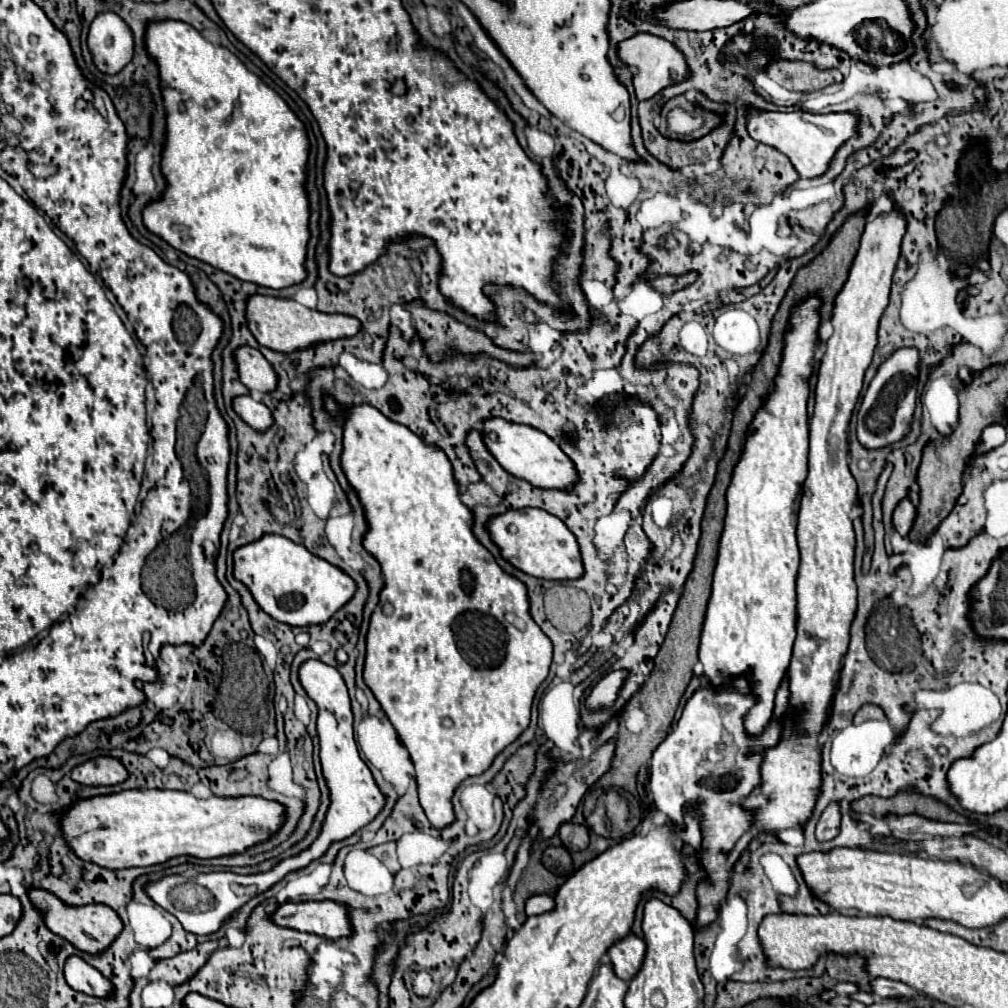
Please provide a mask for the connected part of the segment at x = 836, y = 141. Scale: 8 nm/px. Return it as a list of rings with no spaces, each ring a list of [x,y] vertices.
[[[747,110],[747,132],[753,140],[775,146],[787,154],[795,170],[803,178],[817,178],[829,170],[829,164],[837,150],[857,136],[859,114],[855,112],[829,112],[829,114],[811,114],[803,110],[793,112],[769,112],[769,110]]]

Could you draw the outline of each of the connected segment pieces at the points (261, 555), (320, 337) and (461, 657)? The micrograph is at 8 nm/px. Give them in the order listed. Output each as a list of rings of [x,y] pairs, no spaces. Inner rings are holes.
[[[265,534],[259,542],[241,546],[235,550],[233,560],[235,578],[251,590],[255,602],[271,618],[289,626],[325,624],[357,592],[355,580],[341,568],[279,534]]]
[[[259,294],[251,296],[247,302],[247,320],[249,320],[249,330],[253,332],[255,340],[261,346],[271,348],[275,352],[283,352],[283,354],[305,350],[323,342],[351,338],[361,330],[361,322],[353,316],[323,314],[323,312],[305,308],[295,300],[281,300],[281,298],[259,296]]]
[[[325,398],[325,408],[331,414],[345,414],[345,426],[343,426],[343,454],[341,454],[341,466],[345,470],[345,476],[349,480],[349,484],[355,488],[355,492],[361,498],[361,504],[365,508],[367,514],[367,522],[369,522],[369,532],[365,534],[363,546],[379,560],[383,576],[385,576],[385,588],[381,592],[381,602],[377,606],[377,610],[371,616],[371,626],[369,626],[369,656],[365,658],[365,672],[363,678],[367,682],[367,686],[373,690],[375,698],[379,700],[381,708],[385,710],[387,718],[391,720],[393,728],[397,730],[401,742],[405,744],[405,748],[411,754],[415,772],[417,772],[417,786],[419,786],[419,800],[421,806],[429,818],[429,822],[437,828],[443,830],[447,826],[451,826],[455,822],[455,810],[453,810],[453,792],[457,790],[457,786],[467,778],[467,776],[479,776],[483,774],[491,764],[493,764],[493,756],[497,756],[499,752],[503,752],[509,744],[513,744],[521,732],[529,726],[529,716],[531,716],[531,704],[535,698],[537,688],[541,686],[541,682],[547,678],[549,674],[549,666],[553,660],[553,644],[551,640],[543,634],[543,630],[535,624],[535,620],[531,618],[529,612],[529,596],[527,596],[527,586],[517,580],[515,576],[507,574],[501,566],[497,570],[497,562],[493,558],[493,554],[475,538],[473,534],[473,512],[469,506],[465,506],[459,498],[459,484],[453,476],[453,466],[447,458],[447,454],[433,446],[423,442],[417,434],[413,434],[407,426],[397,424],[389,418],[385,418],[377,408],[369,406],[369,404],[361,404],[361,406],[353,406],[349,410],[341,410],[341,406],[333,400],[333,398]],[[469,570],[475,576],[475,588],[473,594],[467,594],[461,586],[461,572]],[[515,620],[523,620],[525,628],[517,628]],[[443,720],[451,720],[451,726],[445,726]]]

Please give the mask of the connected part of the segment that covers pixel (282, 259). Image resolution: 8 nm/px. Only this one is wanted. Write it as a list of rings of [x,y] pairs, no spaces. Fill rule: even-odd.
[[[165,20],[165,22],[153,22],[149,24],[149,30],[145,34],[145,46],[151,58],[157,60],[159,70],[161,70],[161,88],[163,88],[163,102],[167,108],[167,144],[163,150],[163,160],[161,160],[161,168],[167,180],[167,192],[163,196],[163,200],[159,202],[151,202],[145,210],[143,210],[143,222],[145,226],[161,236],[165,242],[169,242],[175,250],[185,252],[191,258],[203,260],[207,264],[211,264],[213,268],[225,270],[227,274],[245,280],[245,282],[253,282],[259,286],[267,286],[273,290],[281,290],[281,288],[289,288],[295,284],[301,284],[307,278],[307,270],[305,270],[305,258],[307,258],[307,242],[311,238],[309,232],[309,198],[307,198],[307,190],[305,190],[305,182],[307,182],[307,156],[309,156],[309,138],[305,132],[303,122],[295,116],[295,112],[285,104],[285,100],[271,90],[261,78],[257,78],[253,72],[247,70],[247,66],[235,56],[231,54],[227,48],[211,44],[209,40],[205,40],[193,26],[185,24],[185,22],[177,22],[177,20]],[[207,100],[217,100],[215,106],[207,108],[205,102]]]

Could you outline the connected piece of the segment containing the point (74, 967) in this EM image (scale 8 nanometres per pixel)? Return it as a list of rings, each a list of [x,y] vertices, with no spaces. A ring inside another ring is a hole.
[[[77,956],[65,962],[65,978],[73,990],[95,998],[109,998],[115,990],[111,980],[107,980],[99,970]]]

